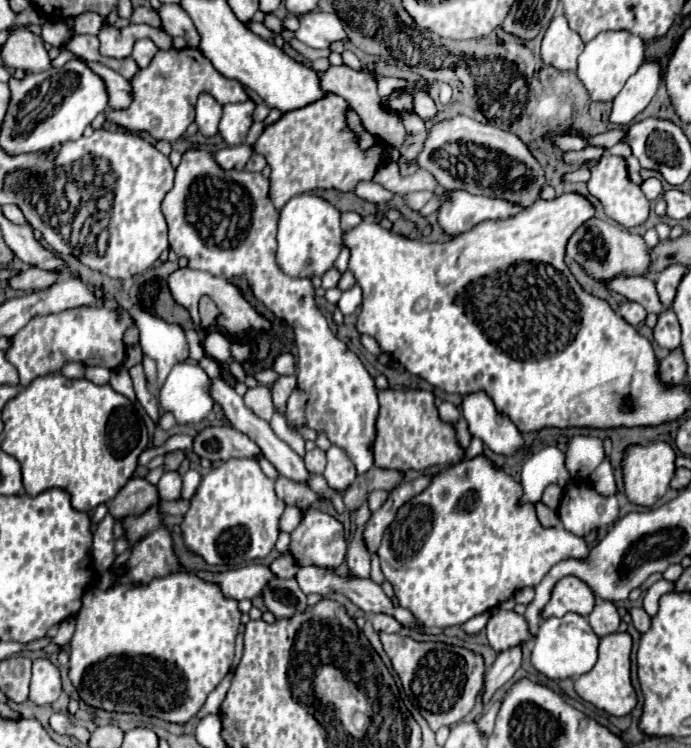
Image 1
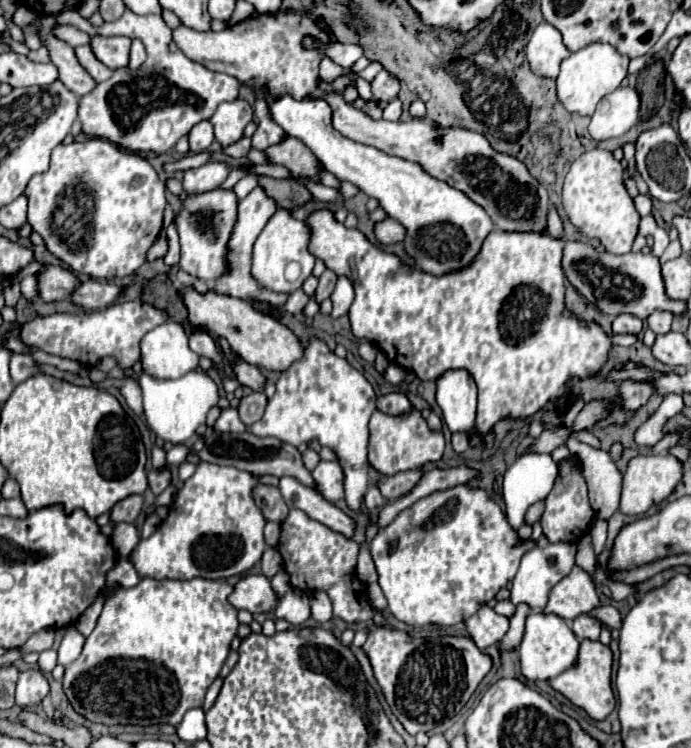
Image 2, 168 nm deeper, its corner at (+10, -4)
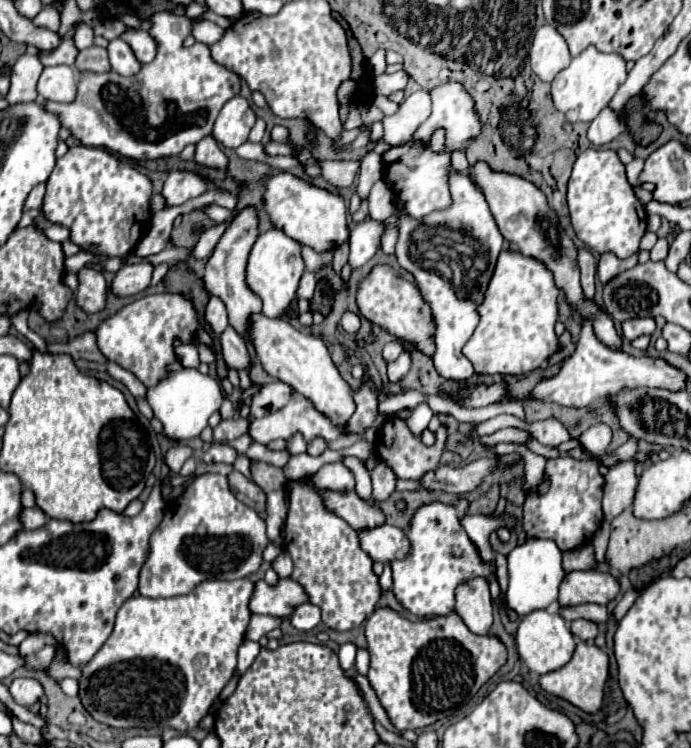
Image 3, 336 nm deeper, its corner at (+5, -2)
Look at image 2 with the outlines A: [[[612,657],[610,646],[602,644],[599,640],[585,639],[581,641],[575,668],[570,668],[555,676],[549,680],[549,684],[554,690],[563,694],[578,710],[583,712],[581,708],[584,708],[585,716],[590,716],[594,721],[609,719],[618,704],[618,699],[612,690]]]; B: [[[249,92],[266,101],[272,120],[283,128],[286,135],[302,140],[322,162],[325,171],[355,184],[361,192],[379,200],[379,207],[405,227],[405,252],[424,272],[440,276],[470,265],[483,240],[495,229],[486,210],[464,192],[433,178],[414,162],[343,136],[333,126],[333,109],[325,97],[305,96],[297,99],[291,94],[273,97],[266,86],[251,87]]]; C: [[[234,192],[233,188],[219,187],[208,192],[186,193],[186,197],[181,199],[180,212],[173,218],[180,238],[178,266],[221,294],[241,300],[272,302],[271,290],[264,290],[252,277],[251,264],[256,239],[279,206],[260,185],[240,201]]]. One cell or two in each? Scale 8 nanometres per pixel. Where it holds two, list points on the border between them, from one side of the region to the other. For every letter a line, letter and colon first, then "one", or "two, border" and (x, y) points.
A: one
B: one
C: two, border (239, 201), (236, 222), (228, 243), (229, 268), (213, 282), (212, 286)

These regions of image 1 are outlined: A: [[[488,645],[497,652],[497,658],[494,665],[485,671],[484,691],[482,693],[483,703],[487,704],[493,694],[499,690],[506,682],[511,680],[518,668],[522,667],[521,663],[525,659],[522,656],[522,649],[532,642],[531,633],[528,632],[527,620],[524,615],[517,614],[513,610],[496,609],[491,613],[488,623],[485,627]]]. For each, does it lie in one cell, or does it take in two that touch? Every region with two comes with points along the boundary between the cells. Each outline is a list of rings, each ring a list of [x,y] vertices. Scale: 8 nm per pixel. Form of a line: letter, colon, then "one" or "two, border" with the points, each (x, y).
A: two, border (526, 645), (520, 642), (497, 653)

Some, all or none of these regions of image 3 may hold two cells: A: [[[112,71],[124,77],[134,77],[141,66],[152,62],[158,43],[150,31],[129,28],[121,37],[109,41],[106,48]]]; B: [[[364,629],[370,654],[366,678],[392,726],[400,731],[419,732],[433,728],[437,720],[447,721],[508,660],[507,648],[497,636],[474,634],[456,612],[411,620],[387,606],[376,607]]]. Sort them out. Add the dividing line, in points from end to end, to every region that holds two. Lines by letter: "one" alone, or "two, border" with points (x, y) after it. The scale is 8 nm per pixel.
A: two, border (121, 37), (132, 51), (142, 64)
B: one

